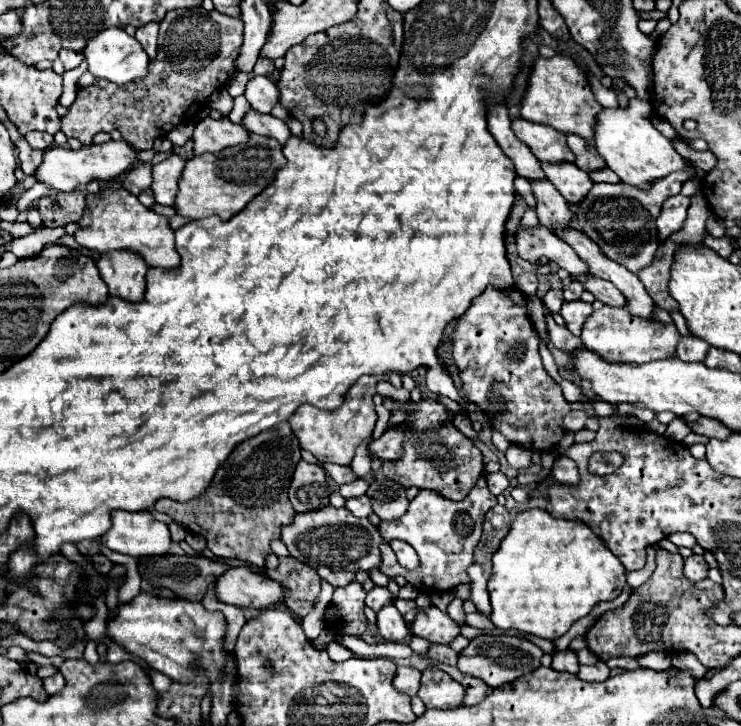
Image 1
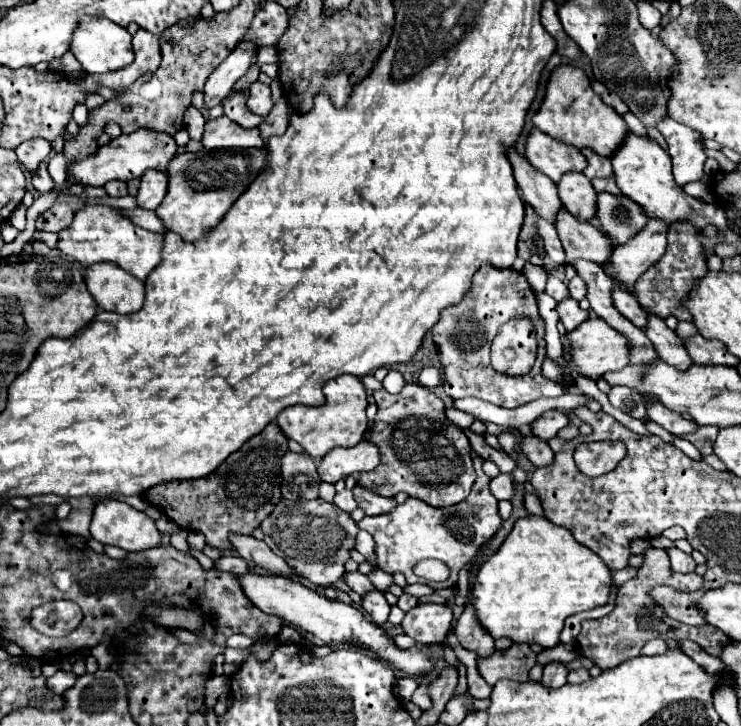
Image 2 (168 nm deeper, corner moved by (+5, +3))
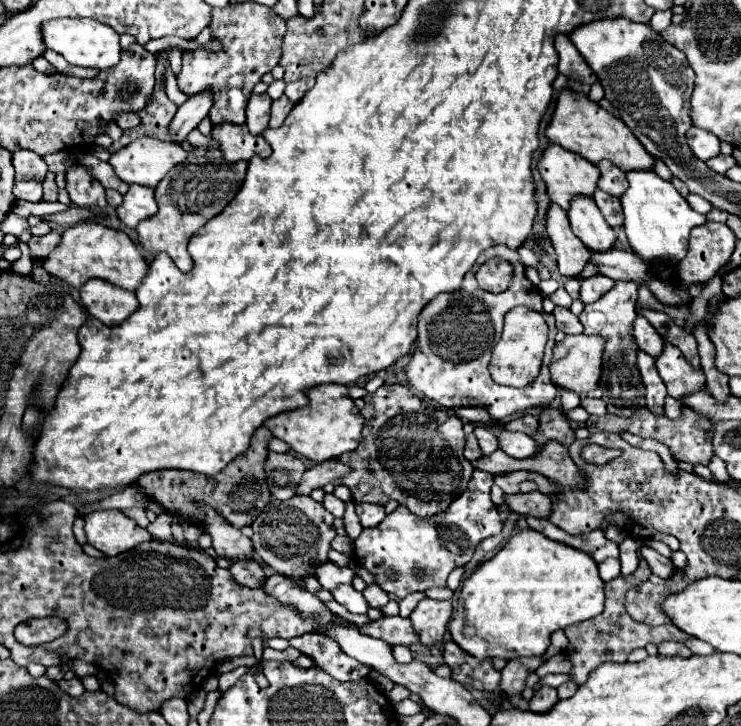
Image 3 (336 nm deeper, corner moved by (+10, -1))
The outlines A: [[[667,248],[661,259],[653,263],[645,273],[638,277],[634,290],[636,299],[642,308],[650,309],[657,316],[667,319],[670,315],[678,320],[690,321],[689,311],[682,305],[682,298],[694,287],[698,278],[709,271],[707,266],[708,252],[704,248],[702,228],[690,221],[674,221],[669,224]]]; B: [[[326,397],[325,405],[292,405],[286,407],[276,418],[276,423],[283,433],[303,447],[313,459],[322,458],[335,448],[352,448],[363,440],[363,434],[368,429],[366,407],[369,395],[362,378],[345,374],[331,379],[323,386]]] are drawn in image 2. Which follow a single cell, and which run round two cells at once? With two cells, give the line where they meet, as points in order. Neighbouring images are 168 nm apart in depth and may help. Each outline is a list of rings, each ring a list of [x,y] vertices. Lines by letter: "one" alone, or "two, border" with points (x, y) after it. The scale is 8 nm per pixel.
A: one
B: one

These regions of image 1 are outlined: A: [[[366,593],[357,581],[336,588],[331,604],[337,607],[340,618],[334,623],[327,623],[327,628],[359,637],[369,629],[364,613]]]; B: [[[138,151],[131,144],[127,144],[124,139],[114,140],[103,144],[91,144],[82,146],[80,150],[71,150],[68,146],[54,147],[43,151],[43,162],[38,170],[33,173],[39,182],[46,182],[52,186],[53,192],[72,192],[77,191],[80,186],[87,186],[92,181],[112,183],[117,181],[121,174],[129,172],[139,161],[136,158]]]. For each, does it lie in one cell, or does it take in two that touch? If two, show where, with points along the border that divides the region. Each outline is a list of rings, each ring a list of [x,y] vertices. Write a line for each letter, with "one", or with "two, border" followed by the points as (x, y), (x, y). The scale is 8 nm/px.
A: one
B: one

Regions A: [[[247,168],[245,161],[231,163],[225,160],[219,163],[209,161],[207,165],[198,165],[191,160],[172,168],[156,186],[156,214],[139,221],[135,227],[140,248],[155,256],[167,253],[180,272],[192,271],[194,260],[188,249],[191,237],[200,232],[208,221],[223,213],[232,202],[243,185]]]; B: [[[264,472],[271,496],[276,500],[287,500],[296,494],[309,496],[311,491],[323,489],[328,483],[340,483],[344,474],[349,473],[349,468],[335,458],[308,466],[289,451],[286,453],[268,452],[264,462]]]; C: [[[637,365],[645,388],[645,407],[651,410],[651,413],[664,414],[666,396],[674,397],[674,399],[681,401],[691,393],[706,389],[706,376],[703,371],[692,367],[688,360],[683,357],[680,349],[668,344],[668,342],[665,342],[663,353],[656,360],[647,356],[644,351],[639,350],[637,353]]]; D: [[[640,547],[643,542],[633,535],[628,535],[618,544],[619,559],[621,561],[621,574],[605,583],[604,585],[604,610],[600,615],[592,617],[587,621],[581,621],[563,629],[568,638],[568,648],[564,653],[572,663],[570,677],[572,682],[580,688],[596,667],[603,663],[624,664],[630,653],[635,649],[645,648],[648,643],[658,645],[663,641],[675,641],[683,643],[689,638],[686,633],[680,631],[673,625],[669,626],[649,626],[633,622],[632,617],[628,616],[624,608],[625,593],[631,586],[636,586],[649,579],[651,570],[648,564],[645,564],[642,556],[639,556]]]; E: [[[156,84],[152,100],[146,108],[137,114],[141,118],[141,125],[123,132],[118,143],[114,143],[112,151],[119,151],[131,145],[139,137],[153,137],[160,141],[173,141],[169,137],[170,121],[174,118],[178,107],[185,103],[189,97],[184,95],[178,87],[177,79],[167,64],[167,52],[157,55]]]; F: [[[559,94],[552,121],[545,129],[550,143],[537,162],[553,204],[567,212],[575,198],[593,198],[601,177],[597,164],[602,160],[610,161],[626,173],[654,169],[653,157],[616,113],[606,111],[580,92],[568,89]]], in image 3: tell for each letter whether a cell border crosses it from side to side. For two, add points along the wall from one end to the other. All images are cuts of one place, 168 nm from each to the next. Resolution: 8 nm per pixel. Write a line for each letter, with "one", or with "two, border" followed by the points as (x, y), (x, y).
A: one
B: two, border (308, 466), (294, 489), (297, 493)
C: two, border (655, 360), (657, 373), (667, 395)
D: two, border (639, 556), (634, 570), (624, 575), (621, 574)
E: two, border (166, 63), (163, 71), (163, 90), (177, 107)
F: two, border (550, 142), (556, 142), (563, 148), (579, 154), (596, 165)

